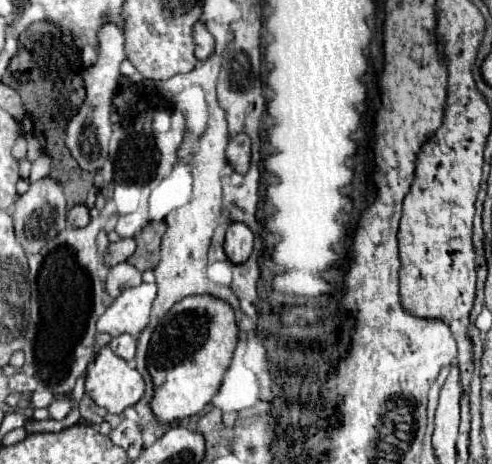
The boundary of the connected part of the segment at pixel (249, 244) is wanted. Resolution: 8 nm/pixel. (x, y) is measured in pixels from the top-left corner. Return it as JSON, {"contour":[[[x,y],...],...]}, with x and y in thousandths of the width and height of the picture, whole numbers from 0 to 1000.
{"contour":[[[494,478],[465,483],[453,539],[457,539],[465,565],[494,569],[514,539],[514,500]]]}

